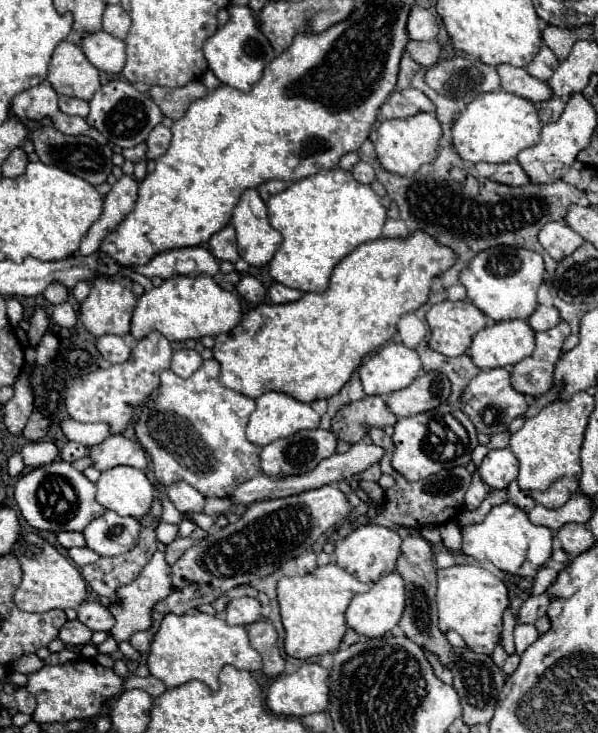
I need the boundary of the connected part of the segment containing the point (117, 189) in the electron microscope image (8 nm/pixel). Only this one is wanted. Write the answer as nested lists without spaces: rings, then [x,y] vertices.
[[[121,175],[119,181],[113,185],[113,189],[107,193],[103,201],[103,213],[101,217],[91,225],[87,235],[81,241],[79,253],[81,255],[93,255],[99,251],[99,243],[107,235],[107,231],[115,229],[119,221],[133,209],[137,199],[139,181],[133,175]]]

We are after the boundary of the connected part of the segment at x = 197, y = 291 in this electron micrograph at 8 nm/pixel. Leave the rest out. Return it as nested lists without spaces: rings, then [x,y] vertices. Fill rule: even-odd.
[[[177,275],[165,279],[161,287],[153,287],[137,299],[133,319],[131,319],[131,335],[139,341],[151,331],[163,333],[169,341],[187,341],[201,339],[205,335],[219,335],[231,331],[241,319],[241,301],[237,295],[221,289],[209,275]]]

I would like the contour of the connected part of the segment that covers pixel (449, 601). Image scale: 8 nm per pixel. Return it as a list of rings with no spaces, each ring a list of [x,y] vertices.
[[[453,565],[437,570],[437,607],[439,629],[443,633],[457,631],[473,653],[491,655],[501,637],[501,617],[509,607],[507,585],[489,569],[479,565]]]

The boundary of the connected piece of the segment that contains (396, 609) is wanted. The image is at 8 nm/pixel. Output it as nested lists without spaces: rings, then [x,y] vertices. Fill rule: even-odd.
[[[397,573],[383,575],[367,593],[355,595],[347,607],[347,627],[357,631],[359,635],[365,635],[369,639],[383,637],[389,633],[401,619],[401,613],[405,609],[405,583]]]

